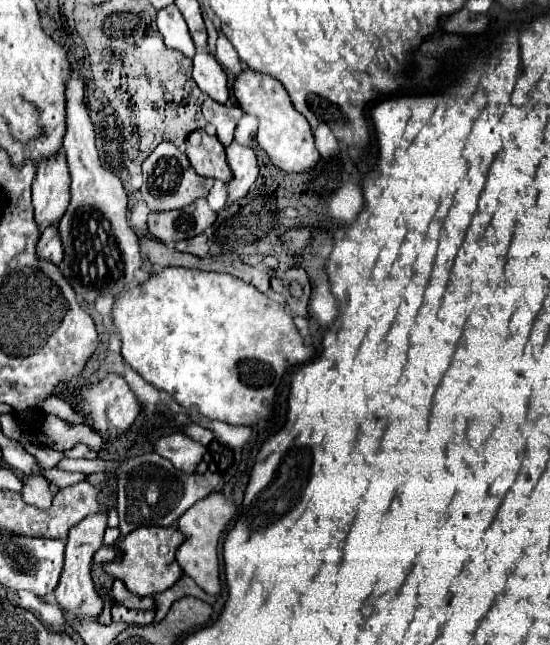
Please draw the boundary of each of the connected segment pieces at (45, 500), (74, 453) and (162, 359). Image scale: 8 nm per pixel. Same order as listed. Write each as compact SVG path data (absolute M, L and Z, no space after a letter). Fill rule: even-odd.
M32 472L24 478L24 488L20 494L26 500L26 504L38 506L38 508L48 508L52 502L52 494L50 494L48 486L50 486L50 482L42 474Z
M78 444L78 446L74 446L72 450L66 450L64 456L66 456L66 458L96 458L96 452L92 452L92 450L90 450L88 446L84 446L84 444Z
M164 268L160 270L160 274L150 274L150 278L146 282L142 282L140 286L126 286L124 292L120 292L114 300L112 306L112 322L116 332L120 334L120 342L122 342L122 358L124 362L134 368L148 384L166 390L168 394L172 394L176 398L178 404L182 406L196 406L200 410L202 416L210 418L210 420L222 420L234 426L252 426L258 420L268 420L272 416L272 408L274 408L274 388L278 386L282 374L286 372L286 368L294 366L294 364L304 364L312 354L314 348L312 346L304 346L302 336L298 334L292 316L284 312L284 308L270 300L268 296L264 296L262 292L258 292L254 286L250 284L242 284L242 280L234 280L234 276L222 276L216 272L198 272L198 270L186 270L186 268Z

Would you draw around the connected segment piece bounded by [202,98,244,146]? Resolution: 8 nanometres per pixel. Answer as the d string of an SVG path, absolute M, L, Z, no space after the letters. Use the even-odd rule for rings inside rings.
M206 98L202 104L202 114L204 114L206 122L214 124L218 140L224 146L230 146L230 142L234 140L236 124L244 116L244 112L234 104L218 104L218 102Z

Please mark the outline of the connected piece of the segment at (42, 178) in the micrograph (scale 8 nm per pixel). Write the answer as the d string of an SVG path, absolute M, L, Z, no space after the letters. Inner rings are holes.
M60 150L38 162L38 176L32 184L32 204L40 230L58 222L70 202L70 172L64 156Z

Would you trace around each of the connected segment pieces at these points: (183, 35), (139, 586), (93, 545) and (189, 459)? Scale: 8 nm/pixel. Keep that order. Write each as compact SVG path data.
M174 4L158 10L156 22L158 22L158 30L164 36L164 42L168 48L180 50L188 58L194 56L194 42L188 34L186 22L182 20L182 14L178 12L178 8Z
M176 526L138 528L138 530L130 532L128 536L116 540L116 544L112 544L112 548L118 552L118 558L112 562L104 562L102 568L108 576L122 580L132 594L152 596L152 594L164 592L172 584L176 584L178 578L182 576L182 568L178 566L178 562L174 558L176 548L182 544L182 540L184 540L184 536L180 534L180 530Z
M102 504L106 508L100 510L100 512L94 512L94 514L88 514L82 522L78 522L72 530L70 530L70 536L68 536L68 544L66 544L66 562L64 562L64 570L62 570L62 576L60 576L60 582L54 590L56 594L56 600L58 604L68 610L70 614L74 616L80 616L80 618L96 618L100 612L102 612L102 600L98 598L98 592L94 588L94 582L90 578L90 566L92 566L92 556L94 552L102 546L102 536L104 536L104 530L106 530L106 520L108 520L108 504Z
M182 432L162 436L160 440L156 440L154 450L160 456L168 458L182 472L194 472L196 464L202 460L202 456L206 452L206 448L200 442L192 440L190 436L186 436Z

